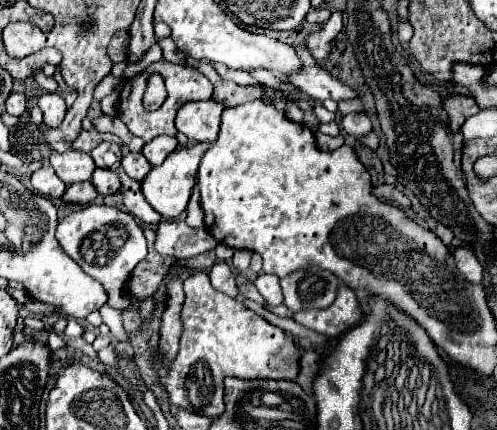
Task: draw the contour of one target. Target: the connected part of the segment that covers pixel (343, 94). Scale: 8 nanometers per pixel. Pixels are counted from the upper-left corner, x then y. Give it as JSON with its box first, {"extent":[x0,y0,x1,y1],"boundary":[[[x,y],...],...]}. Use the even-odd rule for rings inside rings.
{"extent":[289,45,357,103],"boundary":[[[295,45],[293,49],[297,51],[297,57],[301,57],[301,67],[290,75],[289,81],[309,98],[321,103],[325,99],[339,101],[357,97],[353,89],[349,89],[339,79],[335,79],[327,69],[323,69],[303,45]]]}

